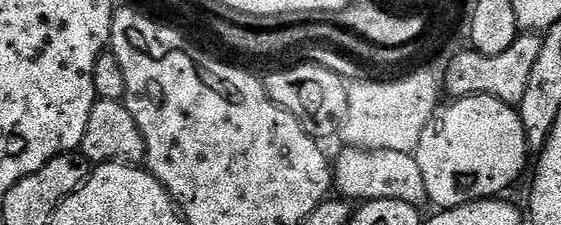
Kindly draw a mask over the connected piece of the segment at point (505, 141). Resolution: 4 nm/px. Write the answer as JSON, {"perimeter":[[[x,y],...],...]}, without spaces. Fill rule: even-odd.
{"perimeter":[[[473,94],[450,104],[436,109],[413,151],[425,176],[428,199],[446,208],[502,195],[522,176],[529,157],[518,109],[488,94]]]}

